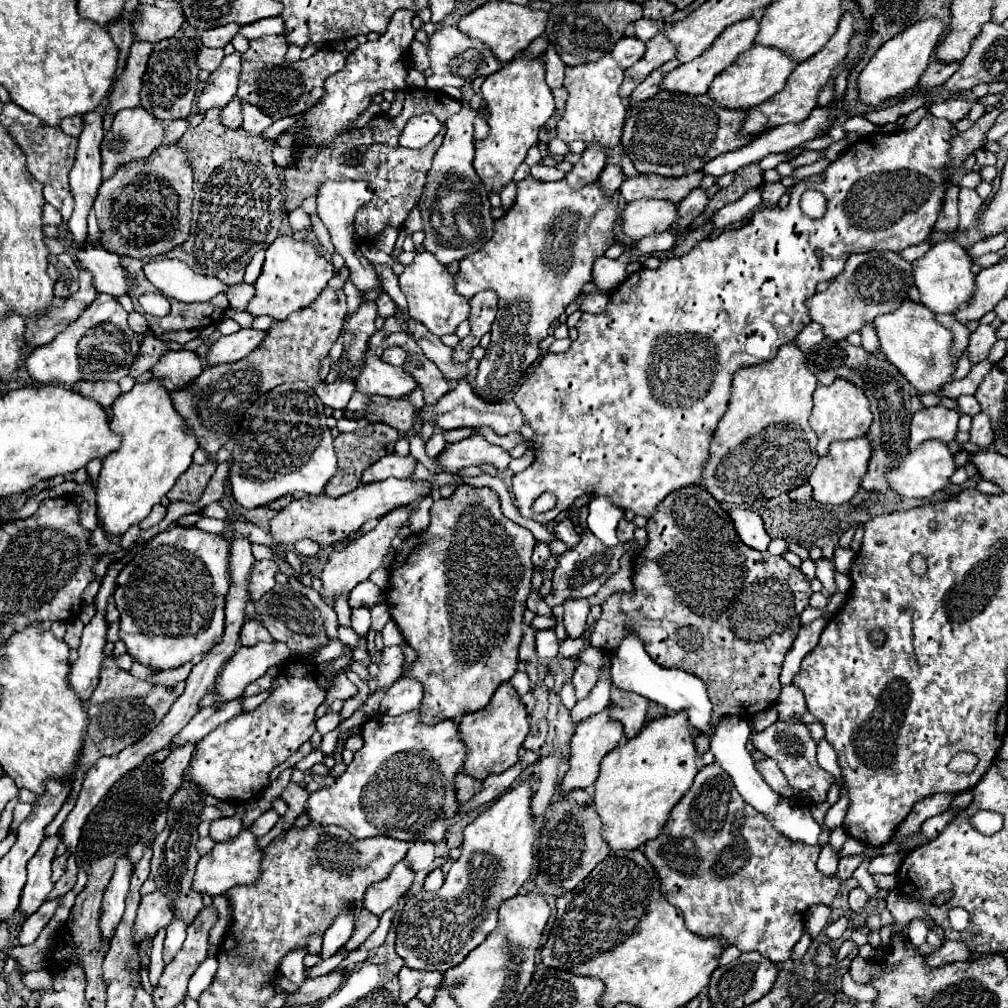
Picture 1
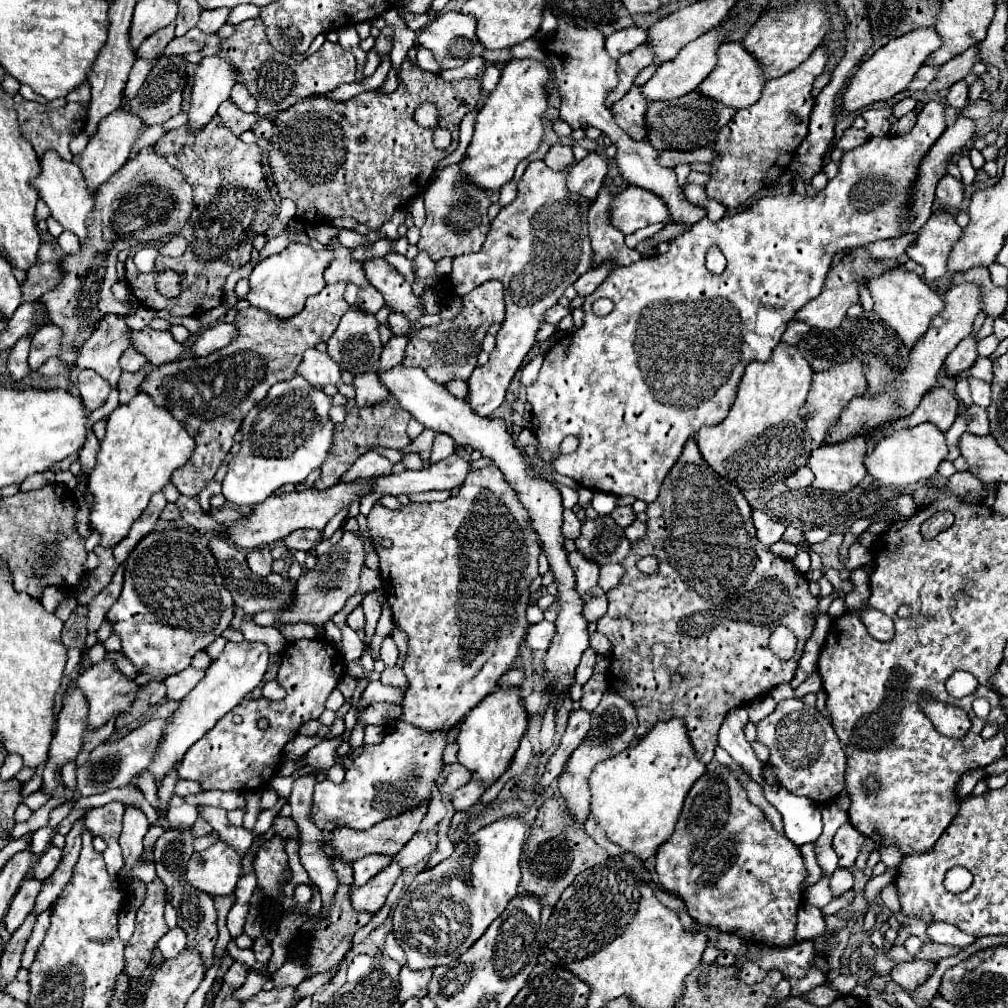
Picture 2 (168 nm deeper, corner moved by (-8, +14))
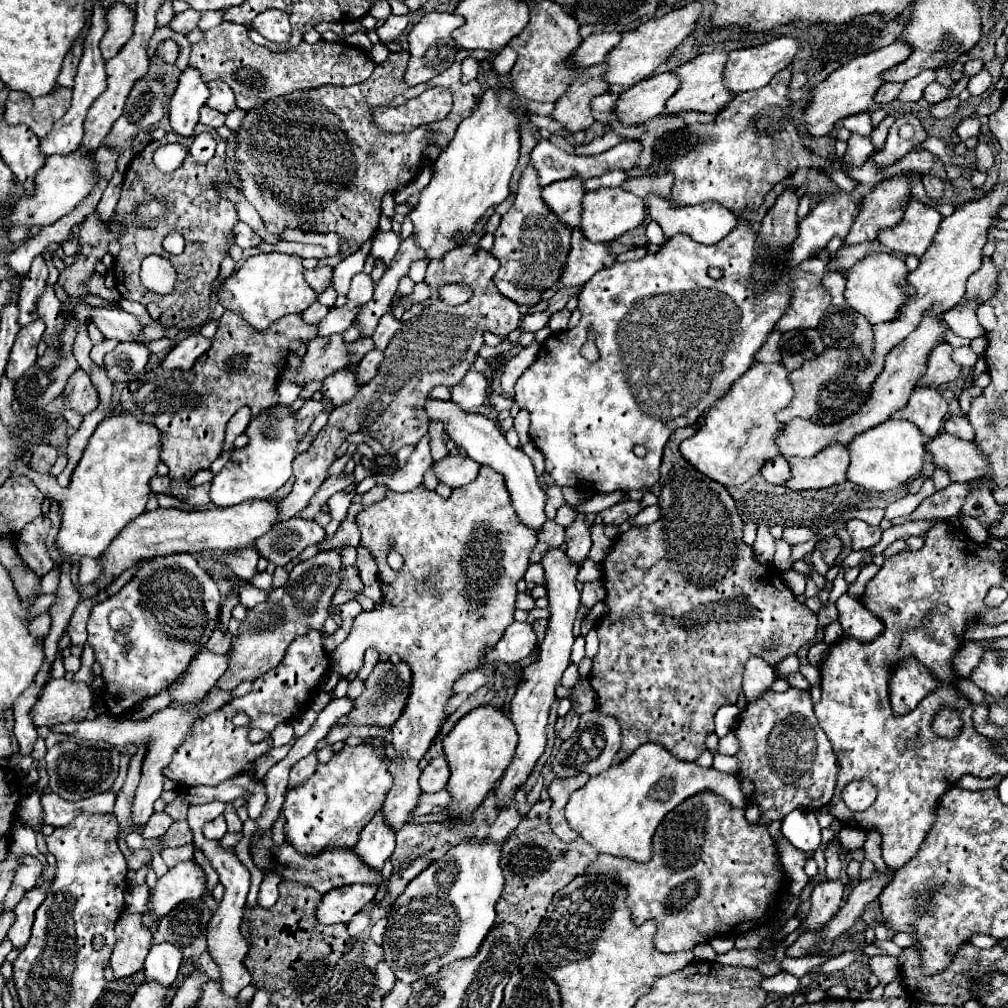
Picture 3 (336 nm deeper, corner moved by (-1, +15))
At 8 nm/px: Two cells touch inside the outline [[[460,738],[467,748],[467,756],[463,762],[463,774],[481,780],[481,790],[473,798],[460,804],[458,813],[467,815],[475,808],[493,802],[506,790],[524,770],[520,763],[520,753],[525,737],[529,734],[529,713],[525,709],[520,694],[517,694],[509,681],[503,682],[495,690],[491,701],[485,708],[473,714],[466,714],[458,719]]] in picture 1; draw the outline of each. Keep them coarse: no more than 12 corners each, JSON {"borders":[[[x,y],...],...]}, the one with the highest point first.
{"borders":[[[509,681],[457,725],[463,774],[520,761],[529,713]],[[520,761],[506,772],[491,774],[481,790],[460,804],[458,813],[467,815],[493,802],[524,770]]]}

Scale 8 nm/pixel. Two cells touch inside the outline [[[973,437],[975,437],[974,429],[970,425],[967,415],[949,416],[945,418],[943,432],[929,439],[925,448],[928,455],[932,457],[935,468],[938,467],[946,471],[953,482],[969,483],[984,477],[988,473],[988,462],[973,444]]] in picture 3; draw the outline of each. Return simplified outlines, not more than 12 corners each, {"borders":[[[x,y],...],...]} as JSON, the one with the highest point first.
{"borders":[[[967,415],[945,418],[943,432],[973,441],[974,429]],[[941,432],[925,445],[935,468],[953,482],[988,473],[973,441]]]}

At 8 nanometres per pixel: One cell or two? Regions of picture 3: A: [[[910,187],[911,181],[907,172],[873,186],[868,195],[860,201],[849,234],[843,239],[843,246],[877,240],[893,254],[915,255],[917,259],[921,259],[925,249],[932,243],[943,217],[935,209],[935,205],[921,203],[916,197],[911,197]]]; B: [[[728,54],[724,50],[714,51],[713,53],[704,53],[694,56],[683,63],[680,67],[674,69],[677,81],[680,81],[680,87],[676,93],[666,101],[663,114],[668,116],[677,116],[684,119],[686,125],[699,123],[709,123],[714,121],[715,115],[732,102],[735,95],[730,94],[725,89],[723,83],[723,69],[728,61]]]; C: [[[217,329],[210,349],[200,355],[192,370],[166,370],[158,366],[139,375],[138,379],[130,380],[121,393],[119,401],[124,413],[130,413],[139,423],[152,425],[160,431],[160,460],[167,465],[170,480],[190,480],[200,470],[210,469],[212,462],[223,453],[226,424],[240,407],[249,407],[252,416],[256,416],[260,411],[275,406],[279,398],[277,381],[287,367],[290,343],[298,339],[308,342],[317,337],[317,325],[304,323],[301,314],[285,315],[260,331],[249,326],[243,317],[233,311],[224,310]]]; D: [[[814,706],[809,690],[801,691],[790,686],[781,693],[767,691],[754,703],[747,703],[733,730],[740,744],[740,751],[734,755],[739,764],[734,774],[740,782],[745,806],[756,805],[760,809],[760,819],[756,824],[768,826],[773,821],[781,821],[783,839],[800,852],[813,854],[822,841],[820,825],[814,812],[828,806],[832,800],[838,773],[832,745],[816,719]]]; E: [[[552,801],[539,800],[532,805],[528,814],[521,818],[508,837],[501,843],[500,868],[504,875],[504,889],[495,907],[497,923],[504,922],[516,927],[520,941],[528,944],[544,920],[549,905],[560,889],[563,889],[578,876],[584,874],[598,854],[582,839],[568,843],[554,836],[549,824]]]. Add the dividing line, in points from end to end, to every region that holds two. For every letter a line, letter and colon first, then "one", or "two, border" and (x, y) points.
A: two, border (910, 196), (903, 208), (901, 219), (896, 224), (882, 228), (876, 234), (876, 239)
B: two, border (676, 115), (683, 111), (696, 110), (710, 113), (714, 116)
C: one
D: two, border (813, 812), (810, 809), (796, 808), (781, 821)
E: one

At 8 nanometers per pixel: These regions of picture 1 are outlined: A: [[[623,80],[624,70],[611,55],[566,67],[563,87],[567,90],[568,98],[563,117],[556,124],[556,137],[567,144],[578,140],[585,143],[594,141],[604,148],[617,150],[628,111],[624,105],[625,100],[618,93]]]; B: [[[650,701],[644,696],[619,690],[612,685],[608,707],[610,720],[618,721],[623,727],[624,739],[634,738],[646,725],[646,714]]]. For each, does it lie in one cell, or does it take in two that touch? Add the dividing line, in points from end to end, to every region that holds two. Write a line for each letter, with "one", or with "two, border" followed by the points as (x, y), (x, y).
A: one
B: one

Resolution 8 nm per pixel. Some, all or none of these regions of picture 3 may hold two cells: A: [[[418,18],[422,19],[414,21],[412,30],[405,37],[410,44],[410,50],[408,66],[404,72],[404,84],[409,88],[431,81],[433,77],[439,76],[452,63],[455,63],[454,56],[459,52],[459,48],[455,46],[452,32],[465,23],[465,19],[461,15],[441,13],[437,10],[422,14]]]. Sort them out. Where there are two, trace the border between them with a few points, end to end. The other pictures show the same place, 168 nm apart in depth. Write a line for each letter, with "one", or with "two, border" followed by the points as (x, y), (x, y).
A: one

